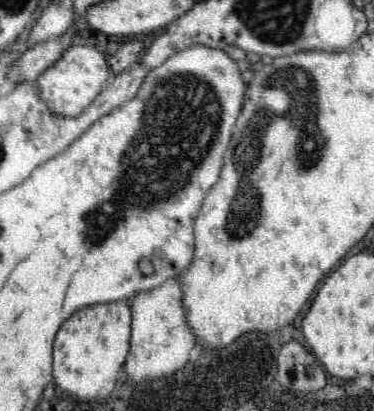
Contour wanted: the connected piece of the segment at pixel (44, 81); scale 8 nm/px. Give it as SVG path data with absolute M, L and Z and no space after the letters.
M92 45L70 46L54 66L38 76L38 95L50 111L64 117L75 117L86 110L91 102L108 86L114 74L110 72L106 55Z

